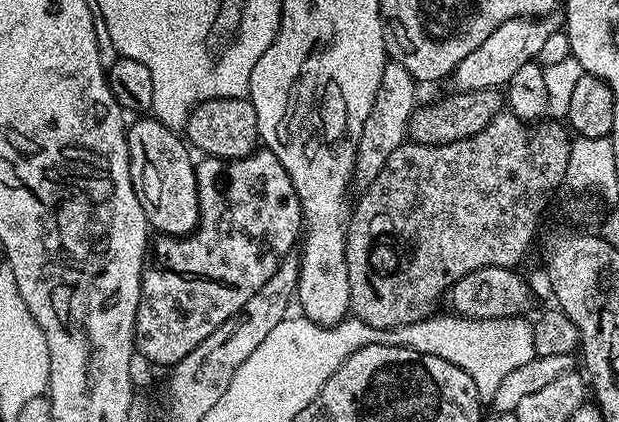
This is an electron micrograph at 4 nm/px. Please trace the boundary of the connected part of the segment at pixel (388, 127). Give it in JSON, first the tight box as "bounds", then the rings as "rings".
{"bounds":[354,60,419,186],"rings":[[[387,60],[384,75],[380,75],[380,87],[376,91],[376,99],[372,103],[372,111],[368,111],[368,119],[364,119],[364,131],[360,133],[360,143],[356,151],[354,164],[354,181],[359,186],[371,185],[380,175],[384,163],[388,163],[388,155],[396,151],[407,140],[410,131],[410,116],[419,104],[419,82],[415,81],[400,63]]]}

